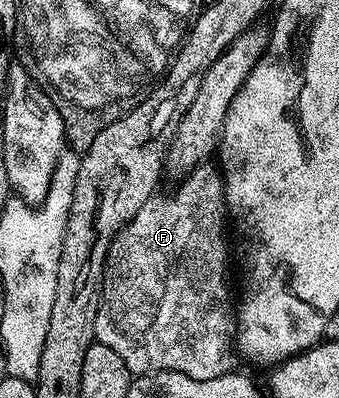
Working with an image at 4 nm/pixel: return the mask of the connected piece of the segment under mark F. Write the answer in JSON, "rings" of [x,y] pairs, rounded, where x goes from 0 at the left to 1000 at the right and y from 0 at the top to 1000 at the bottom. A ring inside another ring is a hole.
{"rings":[[[599,407],[560,425],[534,445],[537,452],[516,467],[513,482],[493,492],[457,487],[445,492],[413,528],[336,593],[324,626],[313,641],[313,666],[301,673],[301,756],[289,764],[289,786],[277,812],[277,852],[307,869],[330,869],[354,899],[378,920],[386,940],[428,940],[434,935],[528,935],[555,940],[555,950],[611,955],[658,945],[693,922],[696,864],[684,847],[696,834],[696,784],[678,774],[678,623],[667,616],[667,553],[673,525],[667,518],[667,477],[655,470],[655,435],[628,410]]]}

